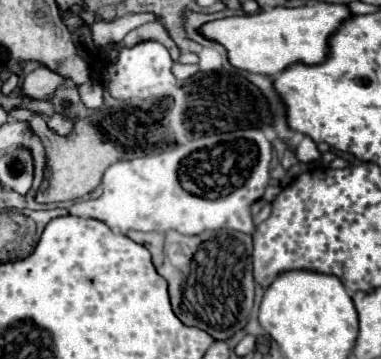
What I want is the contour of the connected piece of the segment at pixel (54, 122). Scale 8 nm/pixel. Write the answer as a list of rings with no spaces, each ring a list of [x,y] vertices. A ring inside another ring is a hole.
[[[53,113],[51,117],[47,117],[47,127],[49,127],[53,133],[63,135],[63,137],[73,131],[73,123],[75,123],[75,119],[65,117],[65,115],[61,115],[61,113]]]

